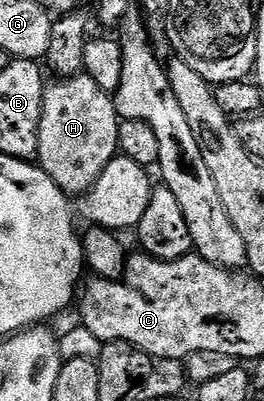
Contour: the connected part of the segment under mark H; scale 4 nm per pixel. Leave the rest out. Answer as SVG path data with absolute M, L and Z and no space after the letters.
M65 76L54 82L56 84L48 83L43 89L38 159L61 191L78 198L99 179L107 163L119 152L121 117L115 109L112 93L101 90L91 76Z

